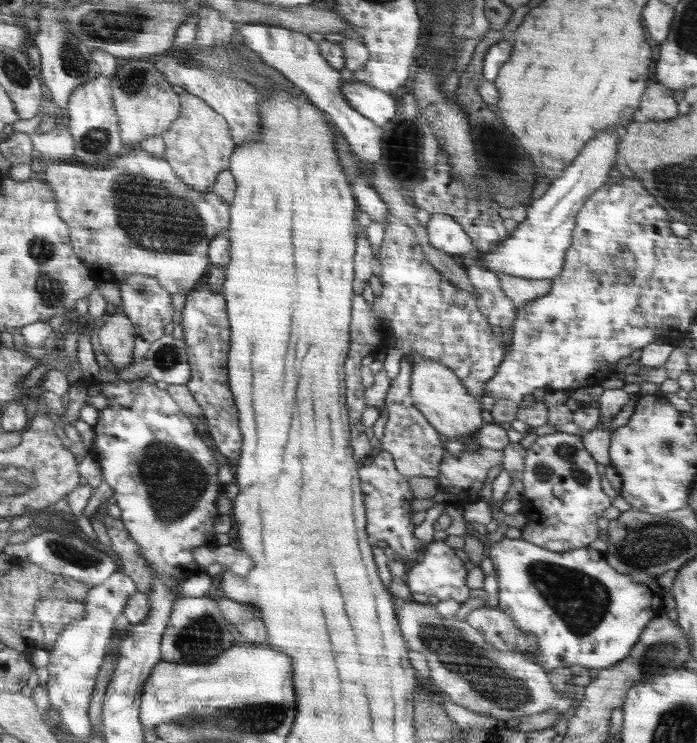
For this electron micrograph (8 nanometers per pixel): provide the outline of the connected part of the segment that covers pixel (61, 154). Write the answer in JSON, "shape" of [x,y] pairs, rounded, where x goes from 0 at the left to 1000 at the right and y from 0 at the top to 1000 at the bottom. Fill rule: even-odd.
{"shape":[[[89,156],[80,160],[77,174],[72,179],[49,183],[52,202],[72,217],[90,217],[106,213],[109,207],[109,187],[103,179],[100,159]]]}

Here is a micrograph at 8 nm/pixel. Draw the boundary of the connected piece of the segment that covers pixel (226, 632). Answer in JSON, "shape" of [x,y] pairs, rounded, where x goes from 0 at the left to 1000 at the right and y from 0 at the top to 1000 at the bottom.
{"shape":[[[303,802],[261,803],[250,816],[250,825],[245,832],[245,841],[234,861],[235,890],[251,892],[275,892],[304,890],[321,875],[333,871],[336,856],[330,849],[329,837],[320,830],[317,821]]]}

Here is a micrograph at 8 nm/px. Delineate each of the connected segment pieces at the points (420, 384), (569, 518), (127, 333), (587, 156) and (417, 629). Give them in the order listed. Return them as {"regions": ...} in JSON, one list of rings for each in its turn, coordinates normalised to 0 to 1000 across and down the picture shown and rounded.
{"regions":[[[[585,474],[582,480],[591,486],[591,506],[588,506],[587,542],[597,549],[611,567],[617,569],[637,590],[657,592],[669,598],[669,606],[683,608],[689,599],[674,596],[674,590],[697,571],[692,563],[690,541],[677,534],[674,526],[663,515],[663,511],[646,498],[643,493],[623,487],[614,479],[600,478],[597,474]]],[[[799,580],[772,587],[755,606],[749,651],[749,688],[759,700],[747,712],[749,725],[789,742],[838,739],[855,727],[858,708],[852,703],[879,673],[864,662],[855,620],[838,603],[835,585]]],[[[164,417],[165,423],[151,428],[142,439],[143,459],[148,472],[158,479],[169,495],[184,495],[192,490],[197,468],[197,443],[179,417]]],[[[892,179],[861,180],[858,188],[844,194],[832,206],[832,213],[826,213],[806,237],[792,244],[775,266],[765,269],[758,277],[753,296],[745,299],[740,310],[714,334],[692,339],[683,353],[700,355],[689,358],[714,371],[726,369],[743,374],[789,377],[802,373],[811,361],[813,336],[824,319],[826,288],[845,264],[875,242],[875,227],[882,226],[881,218],[888,215],[884,197]]],[[[594,808],[572,809],[568,832],[572,832],[574,848],[578,849],[578,859],[584,860],[585,872],[603,878],[614,888],[617,911],[623,915],[630,931],[636,931],[648,945],[687,960],[702,962],[717,970],[729,970],[732,966],[746,966],[768,962],[786,954],[799,954],[819,960],[828,952],[831,937],[818,937],[801,933],[792,926],[785,904],[778,902],[775,895],[763,888],[755,888],[747,879],[720,876],[709,872],[696,860],[693,852],[677,845],[670,836],[657,834],[657,830],[637,832],[624,820],[624,814],[598,812]]]]}

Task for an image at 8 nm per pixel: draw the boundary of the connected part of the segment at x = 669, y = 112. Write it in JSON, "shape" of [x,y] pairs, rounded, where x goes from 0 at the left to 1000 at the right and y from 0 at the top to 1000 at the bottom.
{"shape":[[[937,110],[918,133],[918,153],[920,162],[927,163],[964,160],[973,153],[970,133],[947,112]]]}

